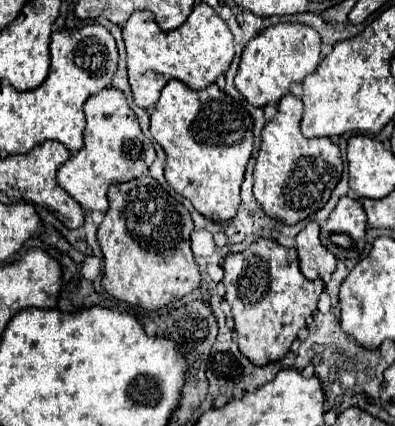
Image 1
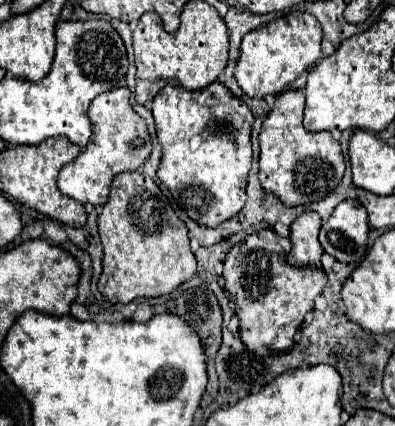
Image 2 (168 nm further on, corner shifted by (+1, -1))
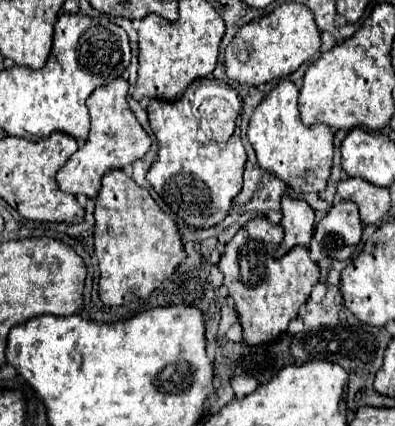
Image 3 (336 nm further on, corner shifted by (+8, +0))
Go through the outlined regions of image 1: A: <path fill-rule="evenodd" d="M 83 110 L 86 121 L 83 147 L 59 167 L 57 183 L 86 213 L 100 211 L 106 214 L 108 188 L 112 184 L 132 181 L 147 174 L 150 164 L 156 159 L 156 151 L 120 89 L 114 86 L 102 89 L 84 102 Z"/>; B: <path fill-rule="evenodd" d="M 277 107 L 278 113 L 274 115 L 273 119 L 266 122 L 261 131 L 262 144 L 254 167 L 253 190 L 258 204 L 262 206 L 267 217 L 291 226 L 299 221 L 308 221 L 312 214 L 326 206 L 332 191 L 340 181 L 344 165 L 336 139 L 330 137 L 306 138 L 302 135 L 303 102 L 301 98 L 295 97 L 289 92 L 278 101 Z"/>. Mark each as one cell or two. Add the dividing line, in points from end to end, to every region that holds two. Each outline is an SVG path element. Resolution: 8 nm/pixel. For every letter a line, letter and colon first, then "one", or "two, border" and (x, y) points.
A: one
B: one

